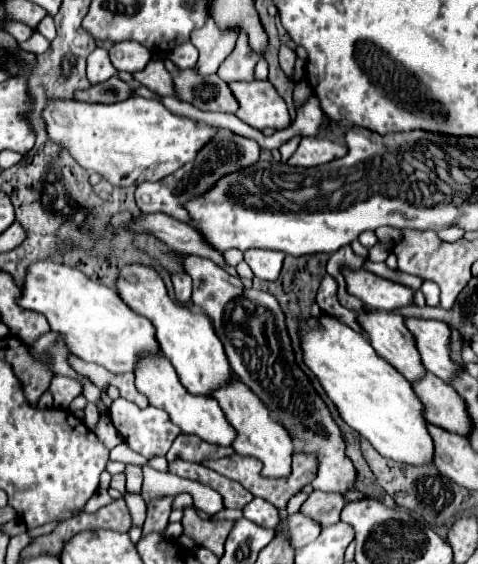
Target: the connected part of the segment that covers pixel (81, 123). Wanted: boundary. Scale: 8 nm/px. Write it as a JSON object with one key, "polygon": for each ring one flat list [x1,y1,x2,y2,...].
{"polygon":[[129,97,127,101,113,103,113,105,93,105,83,101,47,101,47,107,43,111,43,119,47,123,49,137,67,147,69,153,75,157,75,161,85,167,87,171,99,173,103,179,111,181,119,187,139,185,143,181,161,181,163,177,175,173,185,163,191,163,199,149,211,141,211,135,215,135,215,127,197,123,189,117,175,115,163,107,161,101,143,99,143,97]]}

